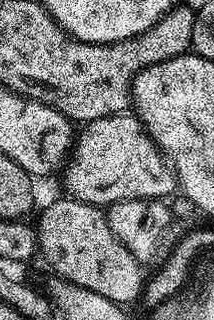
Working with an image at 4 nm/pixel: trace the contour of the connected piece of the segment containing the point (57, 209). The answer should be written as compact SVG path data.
M62 196L51 202L43 211L40 209L37 221L38 253L55 269L54 273L65 282L72 282L81 288L89 288L89 292L97 292L97 296L105 296L105 300L113 300L120 304L140 301L145 285L144 267L135 259L133 252L113 236L113 228L109 228L106 213L100 207L82 202L70 196Z

